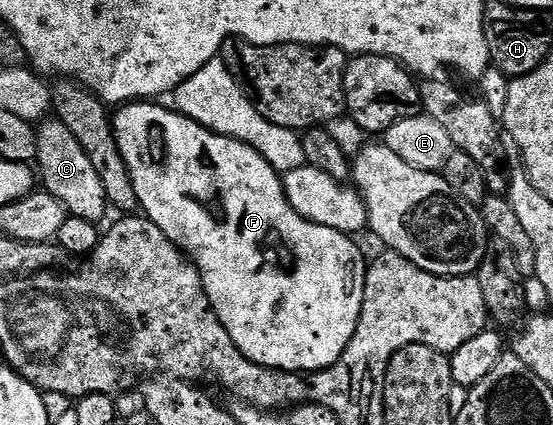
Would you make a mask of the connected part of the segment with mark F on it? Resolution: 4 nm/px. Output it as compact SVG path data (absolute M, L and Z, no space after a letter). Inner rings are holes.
M138 100L122 105L118 109L121 111L118 114L116 111L112 115L113 135L119 144L123 164L127 164L131 184L135 184L135 196L144 217L155 223L197 267L203 280L203 288L209 297L210 306L219 316L223 328L227 328L231 340L235 340L239 352L243 352L243 356L247 356L255 364L272 370L312 372L334 366L339 360L339 356L343 356L351 336L355 336L355 328L363 304L367 258L361 255L360 248L353 243L356 241L350 235L339 232L335 228L327 228L323 224L315 224L311 220L299 216L299 212L295 212L295 208L291 208L291 204L287 200L282 175L278 174L275 168L271 168L271 164L267 164L267 160L263 160L263 156L259 156L259 152L255 152L255 148L234 138L211 132L207 128L195 124L195 120L178 114L176 109L170 108L168 105L166 105L167 107L157 105L161 104L153 100Z

